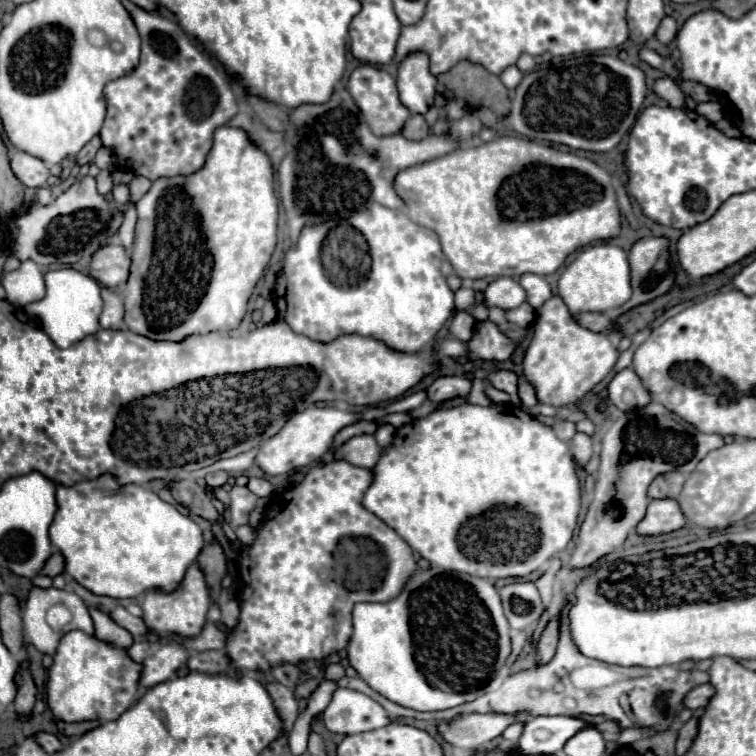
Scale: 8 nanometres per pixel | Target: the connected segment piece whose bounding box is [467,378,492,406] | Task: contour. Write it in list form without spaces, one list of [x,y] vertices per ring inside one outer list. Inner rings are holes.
[[[477,378],[472,380],[474,384],[474,391],[468,396],[467,401],[477,405],[488,406],[492,404],[492,401],[484,393],[485,385]]]

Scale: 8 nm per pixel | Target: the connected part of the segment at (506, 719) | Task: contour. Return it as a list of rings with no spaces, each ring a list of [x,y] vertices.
[[[468,713],[458,719],[436,725],[436,731],[446,743],[460,751],[484,751],[494,737],[498,737],[512,723],[526,723],[528,713]]]

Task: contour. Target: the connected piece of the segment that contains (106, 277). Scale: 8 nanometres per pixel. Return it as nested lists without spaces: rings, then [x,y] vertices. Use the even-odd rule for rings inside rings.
[[[108,245],[96,251],[92,257],[90,275],[104,287],[118,287],[128,281],[130,275],[130,255],[122,245]]]

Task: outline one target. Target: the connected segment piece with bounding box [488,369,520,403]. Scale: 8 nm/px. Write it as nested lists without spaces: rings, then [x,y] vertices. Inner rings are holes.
[[[500,369],[500,371],[490,373],[490,375],[488,375],[488,381],[490,381],[492,387],[510,393],[512,403],[520,403],[520,401],[518,401],[518,395],[516,395],[516,389],[518,389],[518,375],[516,375],[516,373]]]

